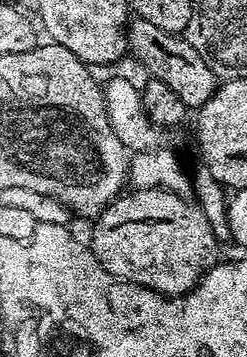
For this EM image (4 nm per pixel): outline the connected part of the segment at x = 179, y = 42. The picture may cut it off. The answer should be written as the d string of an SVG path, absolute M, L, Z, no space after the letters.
M138 16L128 23L126 36L130 57L141 63L150 77L165 82L173 92L177 93L177 97L181 99L186 109L201 108L208 98L211 98L219 78L184 37L160 30L159 26L154 26Z

